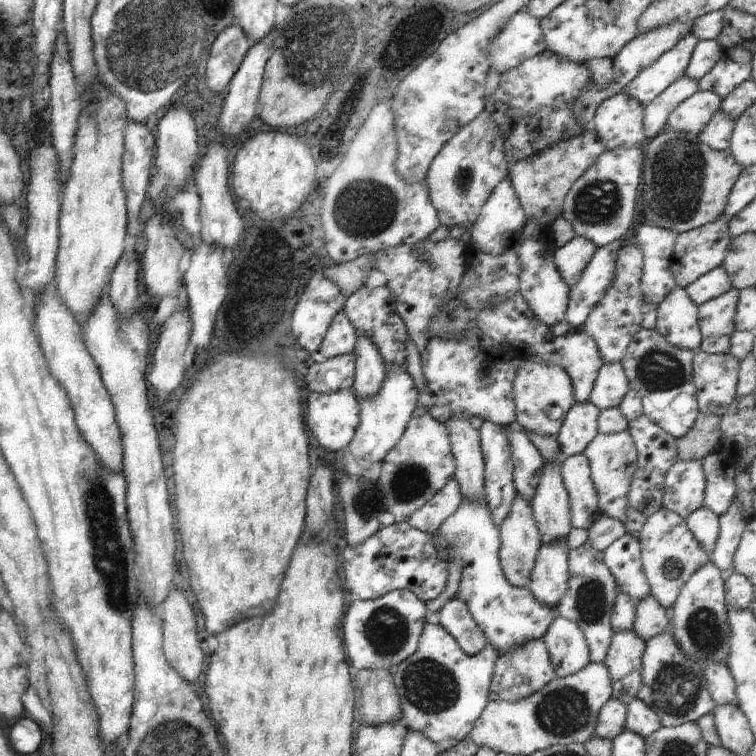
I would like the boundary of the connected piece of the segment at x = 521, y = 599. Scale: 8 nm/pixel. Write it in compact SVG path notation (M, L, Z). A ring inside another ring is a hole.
M462 498L458 510L445 519L437 532L452 561L462 566L458 598L466 602L470 614L498 656L526 644L528 640L540 640L548 632L557 616L556 610L542 604L530 590L515 587L506 580L499 559L499 526L494 524L486 502Z

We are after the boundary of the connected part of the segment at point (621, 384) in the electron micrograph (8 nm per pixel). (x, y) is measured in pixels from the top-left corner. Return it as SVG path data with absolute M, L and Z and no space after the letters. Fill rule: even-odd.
M621 363L603 364L598 371L589 401L598 410L618 407L629 389L628 378Z

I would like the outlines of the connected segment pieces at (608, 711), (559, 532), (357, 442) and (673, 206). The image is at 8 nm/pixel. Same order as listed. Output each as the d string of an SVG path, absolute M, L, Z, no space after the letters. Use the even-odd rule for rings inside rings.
M611 698L601 708L598 715L598 724L592 738L605 738L614 740L626 729L627 704Z
M558 452L556 460L543 462L542 476L531 507L540 531L541 544L550 544L554 540L567 540L573 526L568 493L561 475L562 454Z
M394 368L386 372L386 378L374 398L358 400L360 408L360 424L347 446L358 465L368 470L374 462L382 462L386 454L398 444L402 433L406 430L413 412L417 409L418 391L412 376L404 368Z
M671 128L665 129L658 136L646 140L642 149L644 151L642 171L644 206L642 206L642 216L644 216L646 223L682 233L723 218L728 196L730 196L732 187L743 169L730 152L718 152L704 144L698 135Z

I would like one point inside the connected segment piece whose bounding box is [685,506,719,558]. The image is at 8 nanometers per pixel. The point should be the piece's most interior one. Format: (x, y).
(704, 524)

